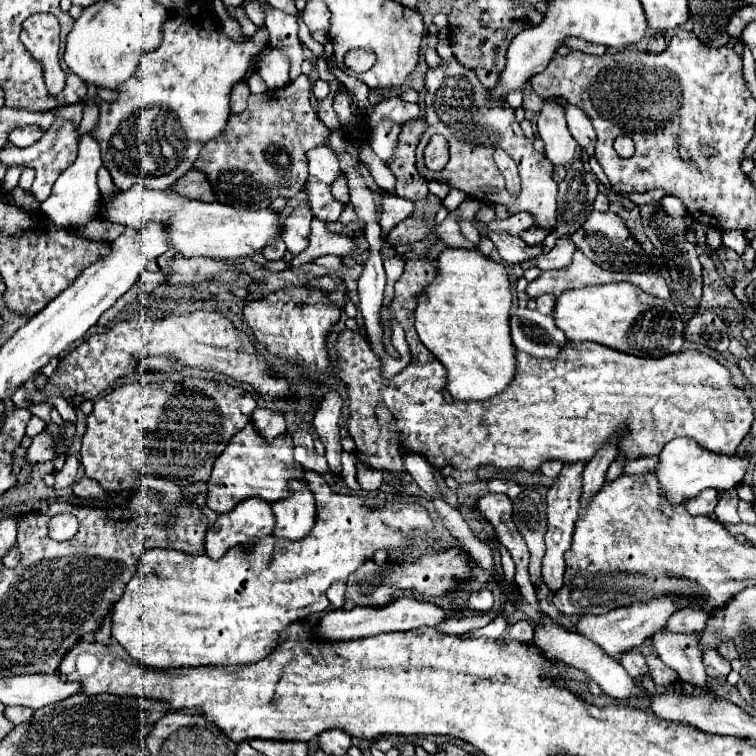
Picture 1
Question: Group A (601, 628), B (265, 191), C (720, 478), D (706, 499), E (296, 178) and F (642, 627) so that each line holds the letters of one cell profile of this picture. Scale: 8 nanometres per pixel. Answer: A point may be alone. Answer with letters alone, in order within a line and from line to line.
A F
B E
C
D

